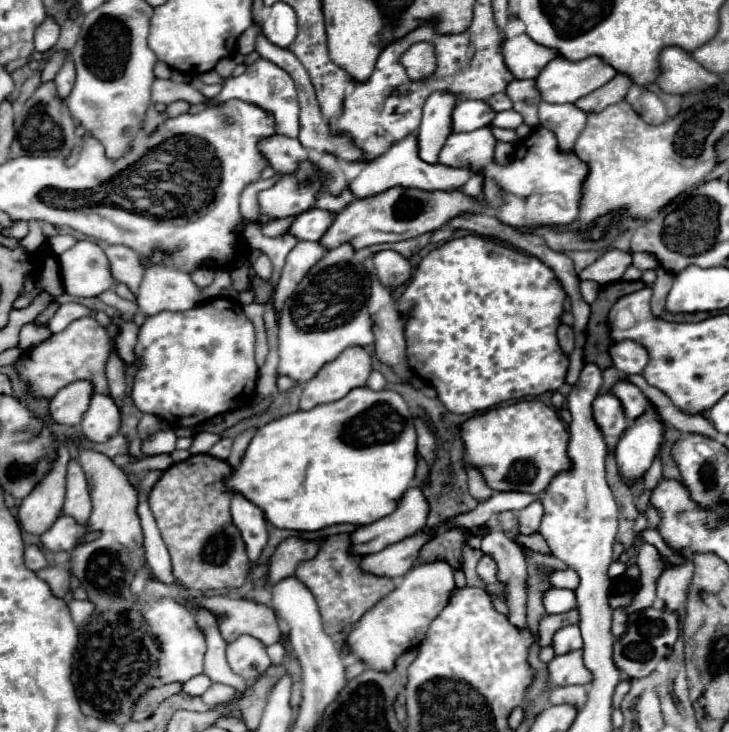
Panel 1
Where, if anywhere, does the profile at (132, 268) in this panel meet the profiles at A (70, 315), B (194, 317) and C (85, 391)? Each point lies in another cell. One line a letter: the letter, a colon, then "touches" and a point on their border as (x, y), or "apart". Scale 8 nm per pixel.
A: apart
B: apart
C: apart

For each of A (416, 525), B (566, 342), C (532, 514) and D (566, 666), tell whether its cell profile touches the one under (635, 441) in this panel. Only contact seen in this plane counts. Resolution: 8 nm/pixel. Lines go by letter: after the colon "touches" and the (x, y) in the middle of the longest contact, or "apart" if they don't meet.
A: apart
B: apart
C: apart
D: apart

